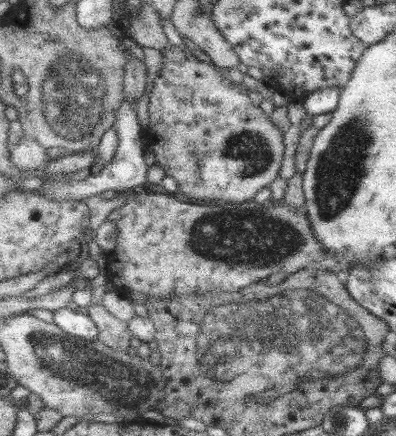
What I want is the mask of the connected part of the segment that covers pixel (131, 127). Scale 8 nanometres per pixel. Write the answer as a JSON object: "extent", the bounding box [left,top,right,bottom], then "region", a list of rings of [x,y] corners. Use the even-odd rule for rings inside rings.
{"extent":[40,99,148,201],"region":[[[125,99],[123,106],[117,113],[117,120],[114,129],[118,132],[120,143],[114,159],[104,164],[102,172],[98,176],[88,176],[83,181],[52,181],[45,179],[40,195],[46,199],[56,201],[66,200],[85,200],[92,196],[108,196],[115,192],[121,192],[126,189],[148,185],[148,165],[144,159],[143,138],[146,134],[140,121],[138,121],[138,111],[136,111],[136,101]]]}

